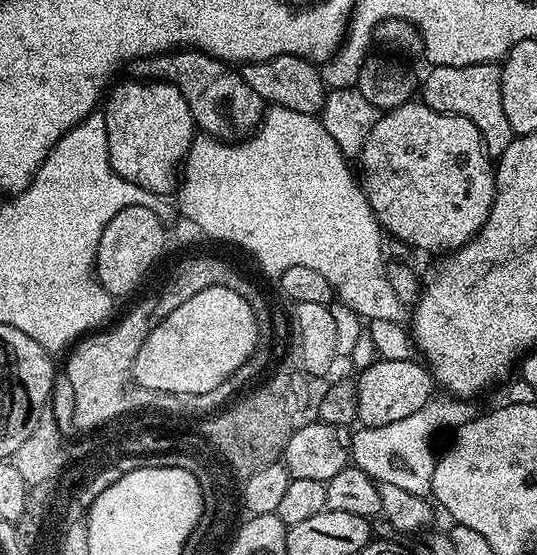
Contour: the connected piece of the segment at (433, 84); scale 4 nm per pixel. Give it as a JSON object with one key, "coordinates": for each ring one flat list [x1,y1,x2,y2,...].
{"coordinates":[[498,64,470,65,469,67,445,67,437,65,428,68,427,78,421,81,421,101,438,113,461,115,477,127,483,140,487,156,497,159,509,147,512,139,509,118,501,103,501,68]]}

